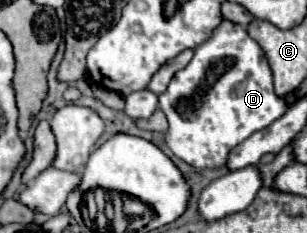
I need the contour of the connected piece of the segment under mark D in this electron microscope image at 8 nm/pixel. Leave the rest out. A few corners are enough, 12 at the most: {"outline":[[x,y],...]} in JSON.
{"outline":[[226,19],[158,99],[166,145],[200,169],[290,109]]}

